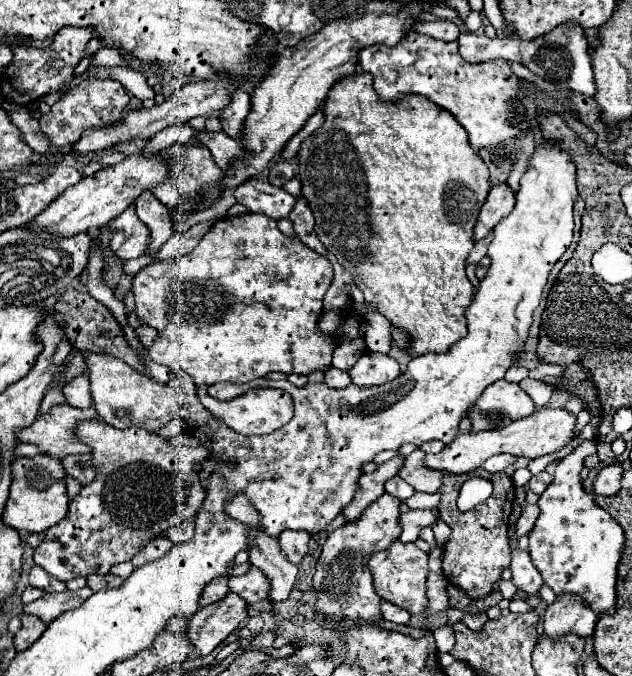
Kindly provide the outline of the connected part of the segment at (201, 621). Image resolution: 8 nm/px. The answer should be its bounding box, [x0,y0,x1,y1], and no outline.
[188,592,246,656]

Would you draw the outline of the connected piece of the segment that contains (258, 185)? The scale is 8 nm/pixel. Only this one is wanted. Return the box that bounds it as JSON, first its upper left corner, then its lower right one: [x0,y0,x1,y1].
[234,178,294,220]

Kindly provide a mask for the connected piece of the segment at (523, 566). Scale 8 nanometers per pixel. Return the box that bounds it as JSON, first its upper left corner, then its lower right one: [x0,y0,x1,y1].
[510,544,542,596]

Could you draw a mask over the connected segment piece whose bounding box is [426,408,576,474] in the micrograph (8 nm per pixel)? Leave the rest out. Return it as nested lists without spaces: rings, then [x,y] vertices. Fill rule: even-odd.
[[[542,408],[526,418],[514,420],[512,424],[488,432],[472,432],[472,434],[458,434],[456,442],[448,444],[440,454],[426,454],[426,466],[442,472],[470,472],[482,466],[482,462],[494,454],[514,454],[514,456],[526,456],[526,458],[538,458],[546,456],[552,452],[562,450],[568,446],[574,438],[574,428],[576,428],[576,416],[570,414],[564,408]]]

